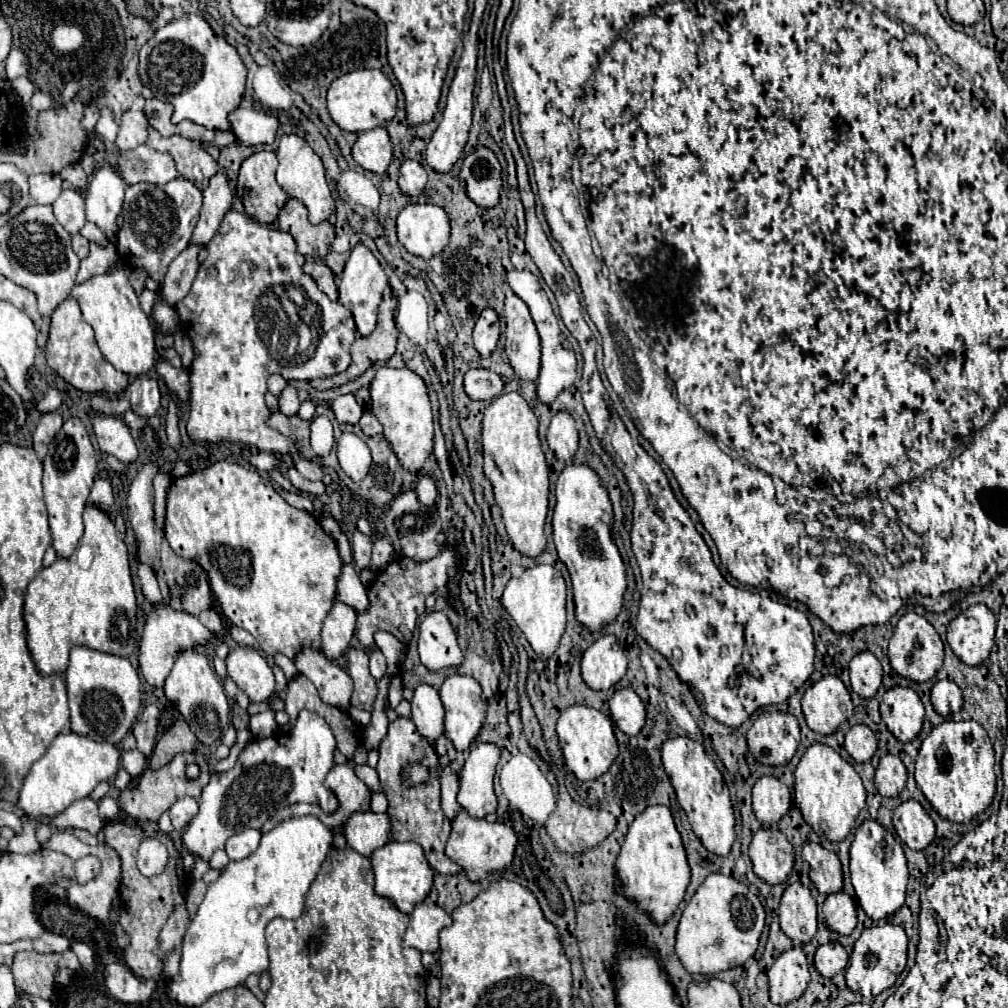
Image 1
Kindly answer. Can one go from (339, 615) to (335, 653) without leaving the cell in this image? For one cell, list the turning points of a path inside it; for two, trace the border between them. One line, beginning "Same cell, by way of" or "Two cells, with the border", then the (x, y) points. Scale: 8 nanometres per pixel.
Same cell, by way of (336, 634)

